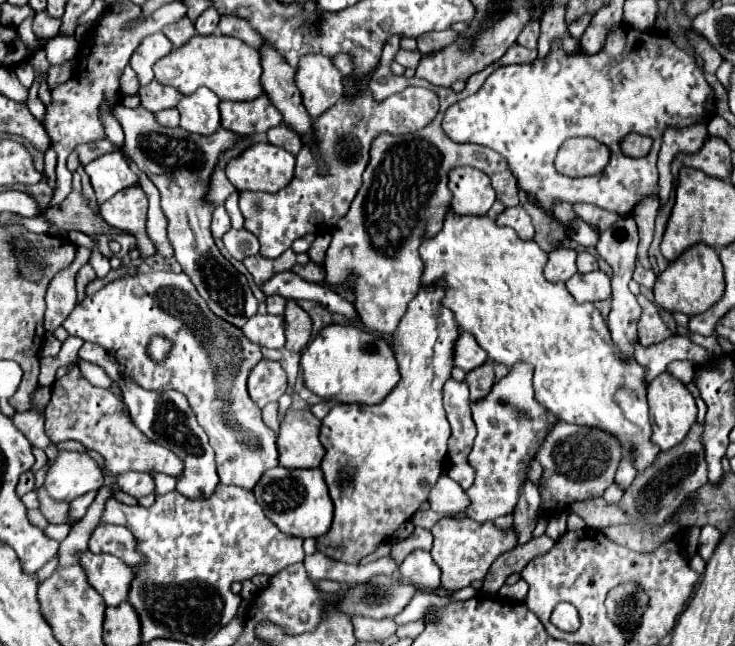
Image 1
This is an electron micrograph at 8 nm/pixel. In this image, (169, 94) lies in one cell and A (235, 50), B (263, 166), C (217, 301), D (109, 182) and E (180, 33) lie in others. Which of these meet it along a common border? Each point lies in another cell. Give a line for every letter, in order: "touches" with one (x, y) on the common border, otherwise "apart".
A: touches (169, 85)
B: apart
C: touches (147, 109)
D: apart
E: apart

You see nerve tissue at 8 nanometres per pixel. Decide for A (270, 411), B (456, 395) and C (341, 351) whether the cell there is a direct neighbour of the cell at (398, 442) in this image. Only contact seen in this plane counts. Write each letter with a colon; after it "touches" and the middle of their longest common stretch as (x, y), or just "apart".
A: apart
B: touches (448, 422)
C: touches (388, 393)

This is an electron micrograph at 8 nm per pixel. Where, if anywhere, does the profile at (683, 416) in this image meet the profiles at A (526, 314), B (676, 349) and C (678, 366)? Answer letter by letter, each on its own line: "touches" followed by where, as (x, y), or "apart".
A: touches (650, 421)
B: touches (656, 375)
C: touches (676, 377)

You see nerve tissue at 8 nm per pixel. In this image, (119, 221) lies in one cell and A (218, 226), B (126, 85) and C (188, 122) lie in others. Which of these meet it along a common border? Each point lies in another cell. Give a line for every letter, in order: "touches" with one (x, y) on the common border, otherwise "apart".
A: apart
B: apart
C: apart

